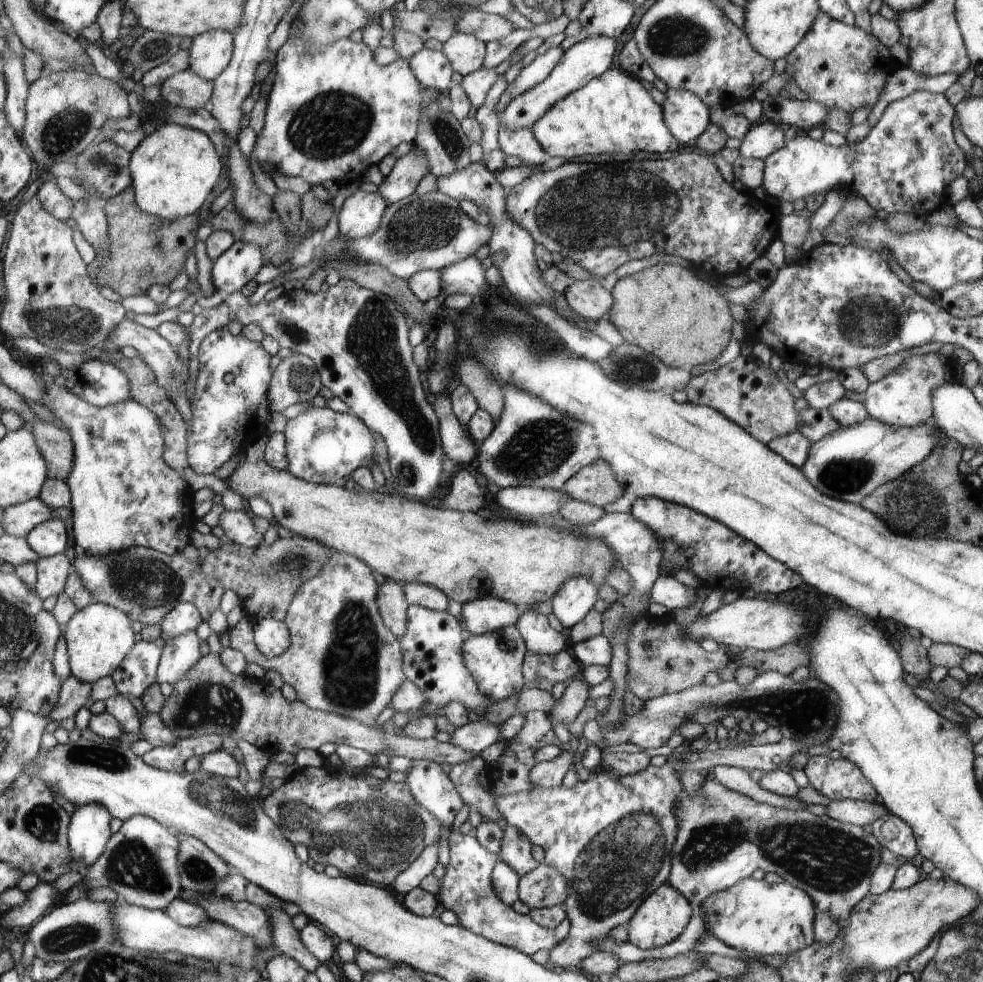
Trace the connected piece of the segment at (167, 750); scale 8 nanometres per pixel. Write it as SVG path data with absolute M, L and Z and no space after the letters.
M204 734L200 738L176 739L172 744L152 748L141 757L147 765L157 769L186 771L180 764L184 764L192 756L222 749L222 742L222 736L218 734Z

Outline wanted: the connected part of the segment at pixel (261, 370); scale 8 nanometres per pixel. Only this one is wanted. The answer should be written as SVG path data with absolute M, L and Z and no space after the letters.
M220 329L206 335L199 347L199 372L196 383L196 393L191 405L193 410L192 426L187 429L188 433L188 462L192 470L199 475L209 475L218 470L224 462L232 458L236 448L246 449L254 440L267 434L266 420L270 416L266 392L269 392L272 370L268 366L271 354L256 342L251 342L239 335L232 335L228 330Z

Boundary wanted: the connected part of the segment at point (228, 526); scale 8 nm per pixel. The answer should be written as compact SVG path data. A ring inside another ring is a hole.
M227 511L218 525L225 532L224 539L230 542L257 547L263 540L263 534L258 532L256 524L246 511Z

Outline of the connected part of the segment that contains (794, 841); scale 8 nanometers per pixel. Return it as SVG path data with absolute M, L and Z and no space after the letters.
M710 777L695 795L688 795L682 790L675 815L681 824L671 852L672 872L667 882L690 900L695 911L708 896L733 887L760 868L766 874L780 875L789 885L809 894L816 910L828 913L843 928L849 923L853 908L870 893L873 872L881 863L882 848L876 835L867 834L856 825L842 823L828 815L818 816L810 811L791 811L759 803Z

